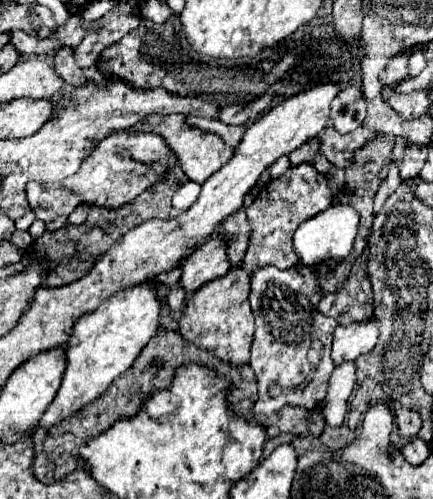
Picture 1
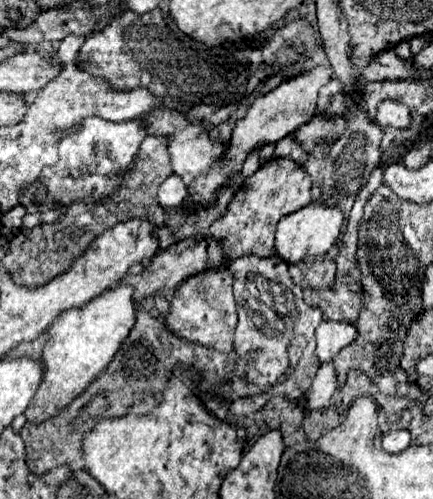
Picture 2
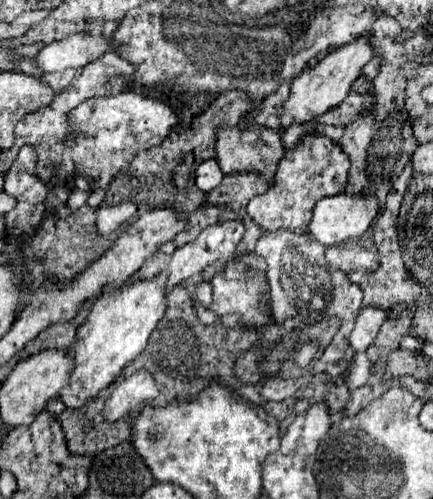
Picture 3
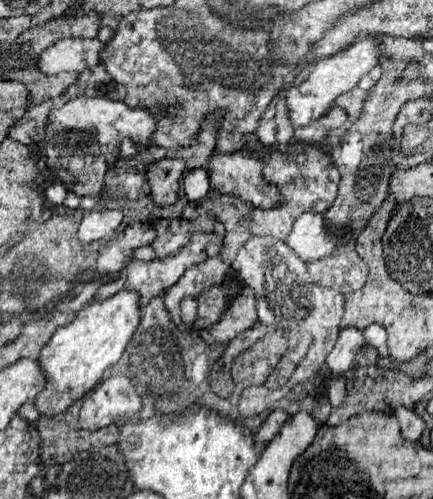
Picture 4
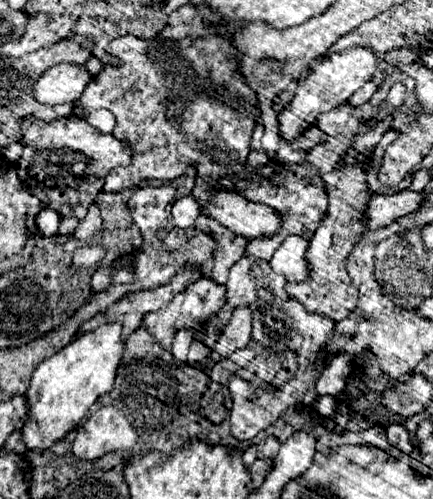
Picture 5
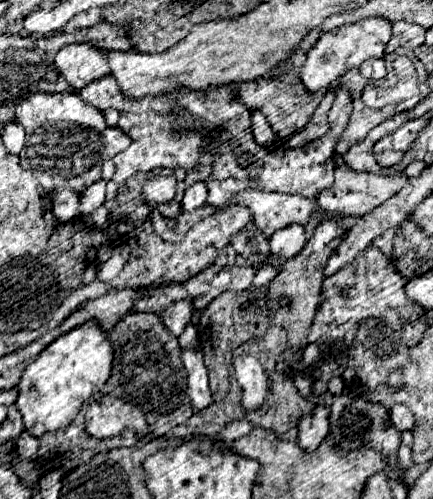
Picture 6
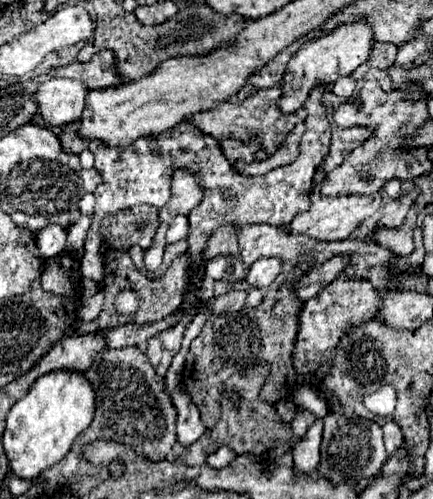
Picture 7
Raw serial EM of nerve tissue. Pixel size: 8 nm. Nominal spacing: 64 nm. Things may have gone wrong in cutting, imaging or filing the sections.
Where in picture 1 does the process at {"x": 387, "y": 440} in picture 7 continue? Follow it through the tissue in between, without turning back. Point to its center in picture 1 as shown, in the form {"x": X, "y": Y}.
{"x": 417, "y": 451}

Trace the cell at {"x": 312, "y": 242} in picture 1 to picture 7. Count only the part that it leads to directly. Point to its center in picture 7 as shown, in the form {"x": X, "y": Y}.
{"x": 264, "y": 272}

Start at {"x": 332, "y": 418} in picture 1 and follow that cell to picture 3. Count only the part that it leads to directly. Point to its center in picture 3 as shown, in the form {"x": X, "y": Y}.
{"x": 359, "y": 371}

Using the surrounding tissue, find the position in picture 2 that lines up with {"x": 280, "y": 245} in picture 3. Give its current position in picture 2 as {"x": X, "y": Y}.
{"x": 242, "y": 263}

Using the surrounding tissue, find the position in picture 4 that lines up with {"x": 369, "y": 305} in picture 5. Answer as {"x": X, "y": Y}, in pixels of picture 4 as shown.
{"x": 379, "y": 283}

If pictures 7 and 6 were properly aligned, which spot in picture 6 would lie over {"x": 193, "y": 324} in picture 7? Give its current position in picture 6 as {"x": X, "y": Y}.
{"x": 209, "y": 292}

